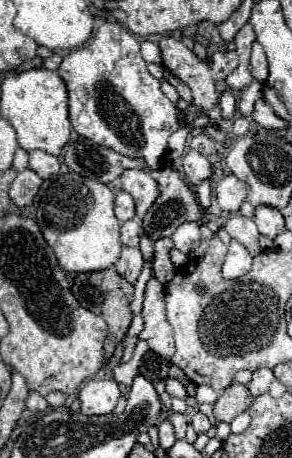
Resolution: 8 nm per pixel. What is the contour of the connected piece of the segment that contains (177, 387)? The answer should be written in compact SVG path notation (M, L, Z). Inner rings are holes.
M167 379L165 383L167 383L167 393L169 393L171 397L179 397L179 399L185 399L185 397L187 397L185 385L179 383L177 379Z

